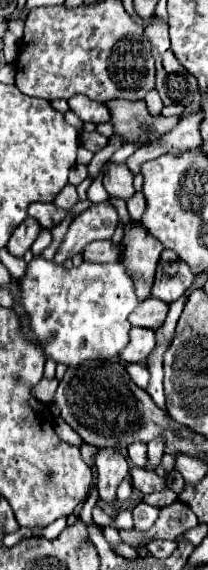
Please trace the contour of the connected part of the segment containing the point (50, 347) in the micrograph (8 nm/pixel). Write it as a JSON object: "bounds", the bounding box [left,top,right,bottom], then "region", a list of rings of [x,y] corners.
{"bounds":[19,255,139,367],"region":[[[41,255],[33,257],[27,263],[25,275],[19,279],[19,303],[29,319],[29,327],[35,333],[45,357],[51,357],[55,363],[63,363],[65,367],[81,365],[87,359],[117,357],[121,349],[129,343],[129,315],[139,305],[133,279],[123,263],[83,261],[79,267],[65,269],[55,261],[43,259]]]}

